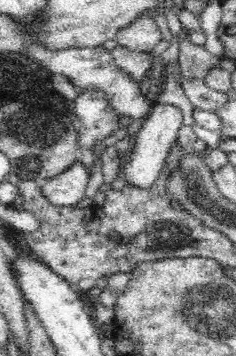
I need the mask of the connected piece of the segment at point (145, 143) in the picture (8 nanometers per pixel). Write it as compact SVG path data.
M170 104L153 105L148 118L143 123L132 143L132 154L128 164L124 164L124 178L130 186L136 188L152 188L156 178L161 176L166 158L171 150L172 143L176 142L178 130L182 127L182 111Z

